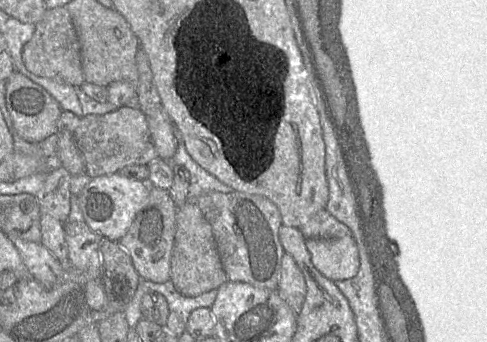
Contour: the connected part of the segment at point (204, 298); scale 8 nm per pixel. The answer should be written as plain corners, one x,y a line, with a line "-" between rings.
142,279
141,282
145,286
141,297
147,292
158,292
162,294
168,303
170,312
175,312
184,324
186,324
193,310
202,307
210,309
218,292
218,289
213,289
199,296
186,297
175,289
171,280
165,283
154,283

